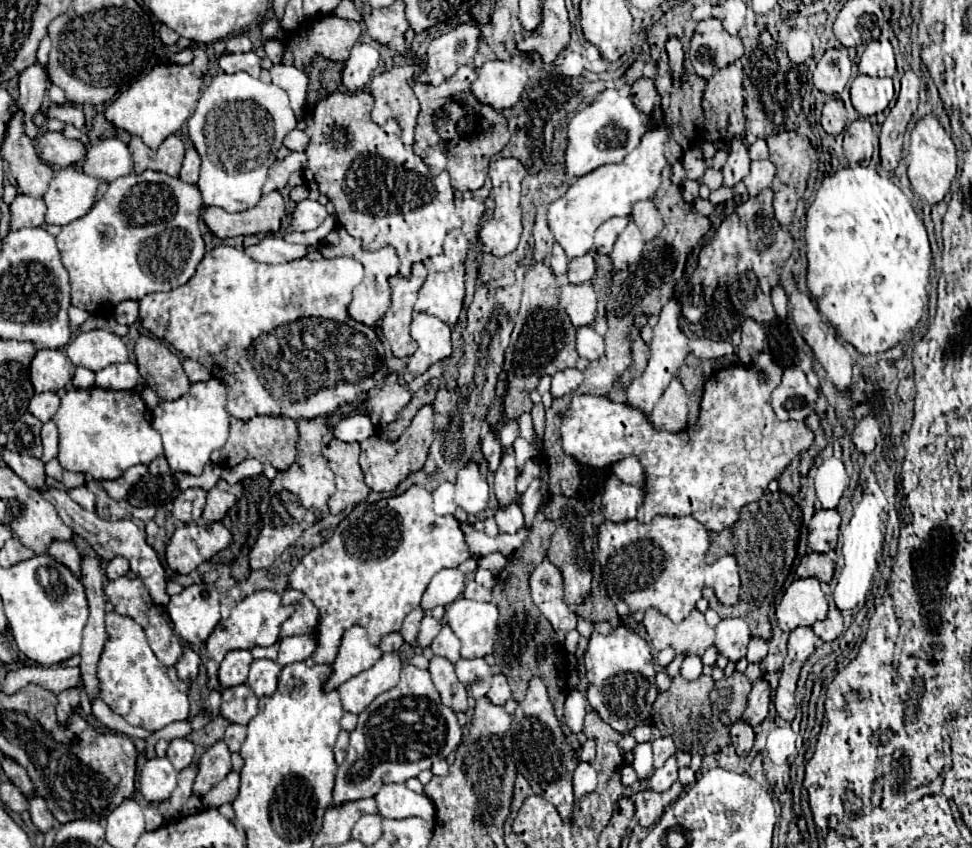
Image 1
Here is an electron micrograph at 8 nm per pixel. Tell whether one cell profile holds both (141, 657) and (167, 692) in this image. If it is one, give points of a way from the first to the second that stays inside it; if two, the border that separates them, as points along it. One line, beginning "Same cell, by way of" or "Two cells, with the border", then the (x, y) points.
Same cell, by way of (155, 681), (166, 692)

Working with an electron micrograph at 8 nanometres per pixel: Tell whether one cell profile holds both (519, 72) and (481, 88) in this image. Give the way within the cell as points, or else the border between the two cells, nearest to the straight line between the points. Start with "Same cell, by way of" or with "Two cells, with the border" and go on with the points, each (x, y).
Same cell, by way of (500, 87)

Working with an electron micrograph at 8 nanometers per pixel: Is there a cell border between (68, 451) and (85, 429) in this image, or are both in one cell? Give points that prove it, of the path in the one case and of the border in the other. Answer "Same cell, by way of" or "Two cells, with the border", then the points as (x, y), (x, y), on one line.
Same cell, by way of (76, 431)

